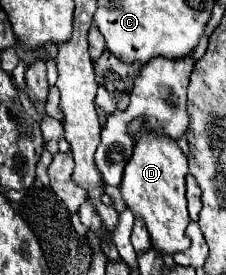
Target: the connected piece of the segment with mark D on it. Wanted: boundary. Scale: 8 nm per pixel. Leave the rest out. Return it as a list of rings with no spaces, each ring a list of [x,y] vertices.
[[[140,121],[132,123],[132,133],[144,133],[138,137],[134,155],[124,169],[124,179],[120,183],[122,199],[136,219],[142,219],[148,227],[152,247],[160,255],[174,255],[178,251],[186,251],[190,247],[190,239],[186,237],[186,225],[190,221],[186,209],[186,187],[184,177],[188,173],[188,159],[180,151],[178,143],[168,137],[148,135],[142,129]]]

